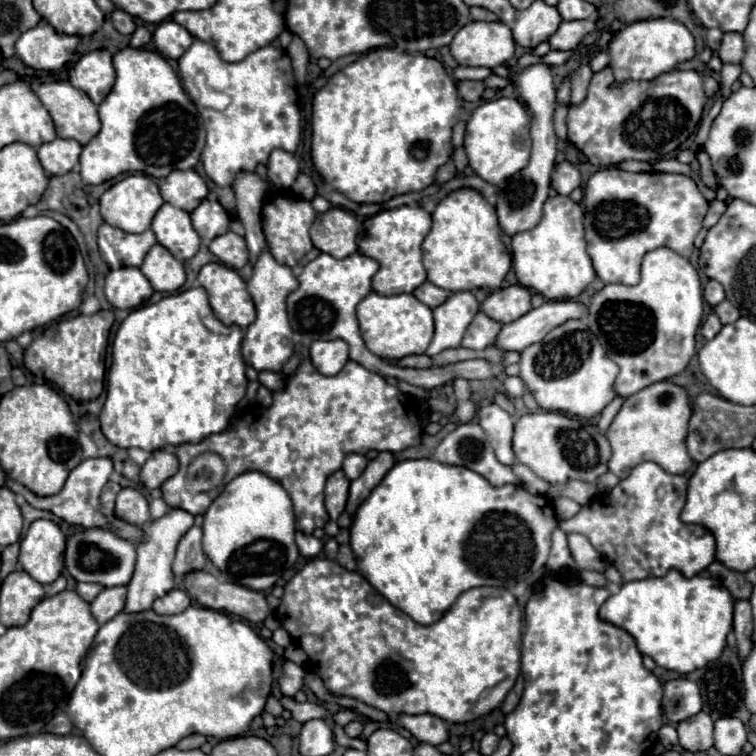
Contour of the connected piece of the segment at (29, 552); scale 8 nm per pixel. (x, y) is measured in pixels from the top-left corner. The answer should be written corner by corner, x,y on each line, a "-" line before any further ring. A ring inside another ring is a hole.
36,520
20,542
20,566
40,584
52,584
64,572
66,538
52,520

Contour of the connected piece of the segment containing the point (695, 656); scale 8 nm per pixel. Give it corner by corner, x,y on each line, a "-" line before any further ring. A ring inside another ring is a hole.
670,570
662,578
646,578
624,584
618,594
612,594
602,604
600,618
630,632
638,644
638,650
650,656
658,666
680,674
688,674
698,668
704,668
708,662
718,660
718,656
726,646
726,636
732,630
732,610
734,610
732,594
724,586
720,586
714,578
702,574
686,578
678,570

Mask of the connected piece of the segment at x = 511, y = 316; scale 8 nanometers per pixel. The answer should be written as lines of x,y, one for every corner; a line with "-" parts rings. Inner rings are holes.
516,284
516,286
500,288
498,292
492,292
484,300
482,310
486,316
492,316
492,320
500,320
502,324
508,324
532,310
530,300
532,300
530,290

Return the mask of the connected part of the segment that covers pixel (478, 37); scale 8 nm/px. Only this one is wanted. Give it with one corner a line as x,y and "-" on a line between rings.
470,22
454,36
450,52
462,66
494,68
514,56
512,32
504,22

